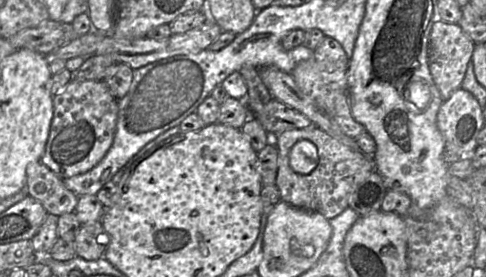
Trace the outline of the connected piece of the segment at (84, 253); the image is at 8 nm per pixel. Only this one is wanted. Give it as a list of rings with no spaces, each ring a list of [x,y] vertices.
[[[102,219],[82,225],[74,240],[76,255],[85,260],[97,260],[104,256],[109,245],[109,234]]]

